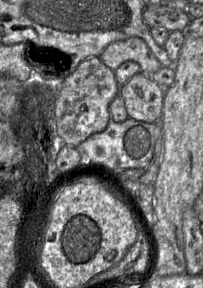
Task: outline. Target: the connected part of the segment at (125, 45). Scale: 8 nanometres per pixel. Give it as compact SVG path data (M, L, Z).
M130 37L109 44L99 58L113 71L126 61L138 63L141 72L146 75L153 75L163 67L146 42L139 37Z

